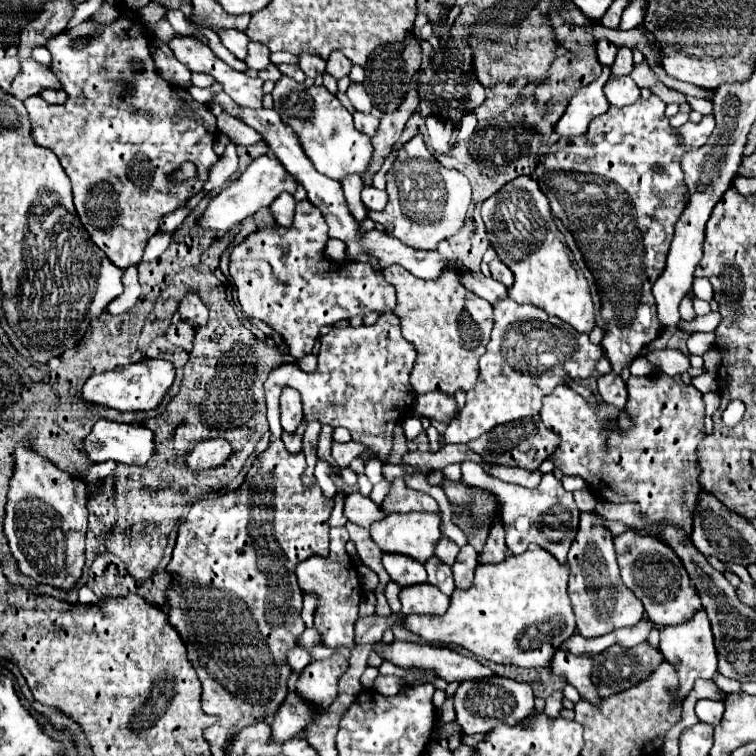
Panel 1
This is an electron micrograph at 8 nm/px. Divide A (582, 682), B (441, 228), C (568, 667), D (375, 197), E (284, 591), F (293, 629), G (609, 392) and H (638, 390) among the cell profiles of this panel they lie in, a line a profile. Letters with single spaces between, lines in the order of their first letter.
A C
B
D
E F
G
H

